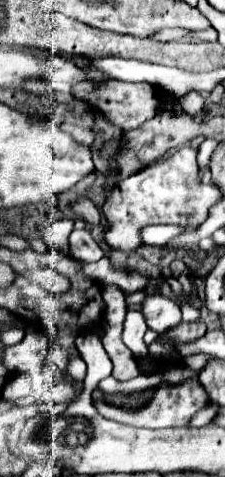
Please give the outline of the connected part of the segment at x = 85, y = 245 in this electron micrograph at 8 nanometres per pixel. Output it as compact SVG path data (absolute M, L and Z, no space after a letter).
M82 228L82 230L74 230L70 234L70 256L84 260L84 262L96 262L100 256L100 246L96 244L96 240L92 238L92 234Z

